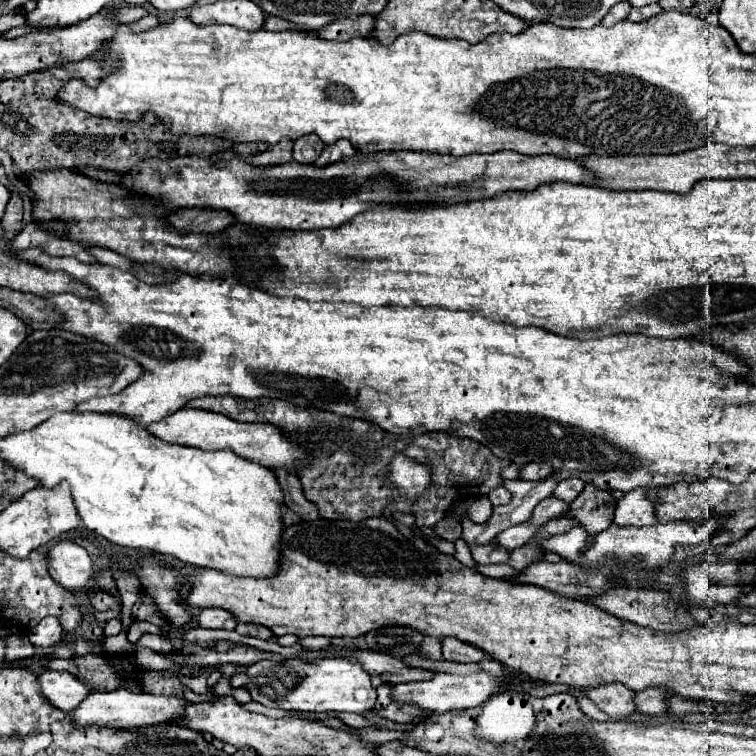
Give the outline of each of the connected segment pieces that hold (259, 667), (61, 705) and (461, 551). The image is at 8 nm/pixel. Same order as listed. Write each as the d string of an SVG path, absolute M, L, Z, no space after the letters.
M343 658L323 660L285 660L271 662L259 660L247 670L249 682L245 688L251 692L255 702L269 708L283 710L307 710L307 712L351 712L367 714L375 708L377 694L371 684L371 676L361 668Z
M43 672L37 676L39 686L43 696L49 700L51 706L69 712L73 710L87 694L89 690L77 682L77 678L73 678L69 672Z
M459 539L455 543L454 557L459 560L464 566L475 568L477 563L474 561L471 551L464 540Z

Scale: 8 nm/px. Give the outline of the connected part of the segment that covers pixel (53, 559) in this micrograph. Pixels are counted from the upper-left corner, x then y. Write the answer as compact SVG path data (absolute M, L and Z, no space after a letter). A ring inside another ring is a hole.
M71 540L55 544L49 552L49 574L67 590L89 592L95 582L95 570L87 550Z

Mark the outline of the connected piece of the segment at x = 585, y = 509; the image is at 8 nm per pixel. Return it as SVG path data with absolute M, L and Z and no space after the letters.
M585 484L583 492L571 502L573 518L587 528L589 534L605 530L613 522L615 498L609 490L597 488L595 484Z

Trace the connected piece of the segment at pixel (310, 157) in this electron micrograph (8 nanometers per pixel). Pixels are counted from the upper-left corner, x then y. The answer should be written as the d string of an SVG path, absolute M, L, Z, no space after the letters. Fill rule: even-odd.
M313 134L301 136L293 144L293 160L301 162L301 164L313 164L317 160L317 156L321 154L323 146L325 144L317 136L313 136Z

